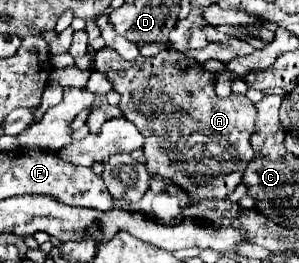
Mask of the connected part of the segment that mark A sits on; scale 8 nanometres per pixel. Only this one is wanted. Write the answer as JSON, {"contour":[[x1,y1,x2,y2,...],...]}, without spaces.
{"contour":[[103,48,103,50,99,50,99,52,95,54,95,68,99,68,101,72,105,72,107,78,109,78,109,82,113,84,113,90,117,90,117,92,121,94,119,110,123,112,123,116,125,116,129,122,133,122,133,124,139,128,139,132,143,132,143,136,145,136,145,144,143,144,145,166,147,166,147,170,149,170,151,176,155,176,155,178,165,178,165,180,177,184,193,202,199,202,199,200,203,200,203,198,209,198,209,200,213,200,213,198,225,198,225,196,241,182,241,170,245,170,249,158,253,158,251,134,253,134,253,130,255,130,255,106,253,106,253,102,251,102,247,96,229,94,227,98,219,98,219,96,215,94,215,90,213,90,213,84,211,84,211,76,213,76,213,74,203,72,197,62,189,60,187,56,183,56,183,54,175,52,175,50,159,52,157,56,151,56,151,58,137,56,135,60,127,62,127,60,123,60,115,50]]}

